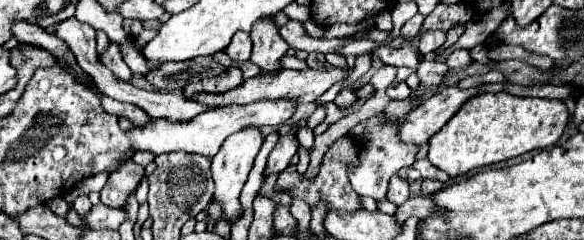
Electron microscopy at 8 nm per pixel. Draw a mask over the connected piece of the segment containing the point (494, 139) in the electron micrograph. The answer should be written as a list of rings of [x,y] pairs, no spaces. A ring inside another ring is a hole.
[[[508,92],[476,94],[428,140],[428,160],[446,174],[462,176],[470,170],[496,164],[530,150],[554,146],[568,122],[568,110],[560,100],[512,96]]]

